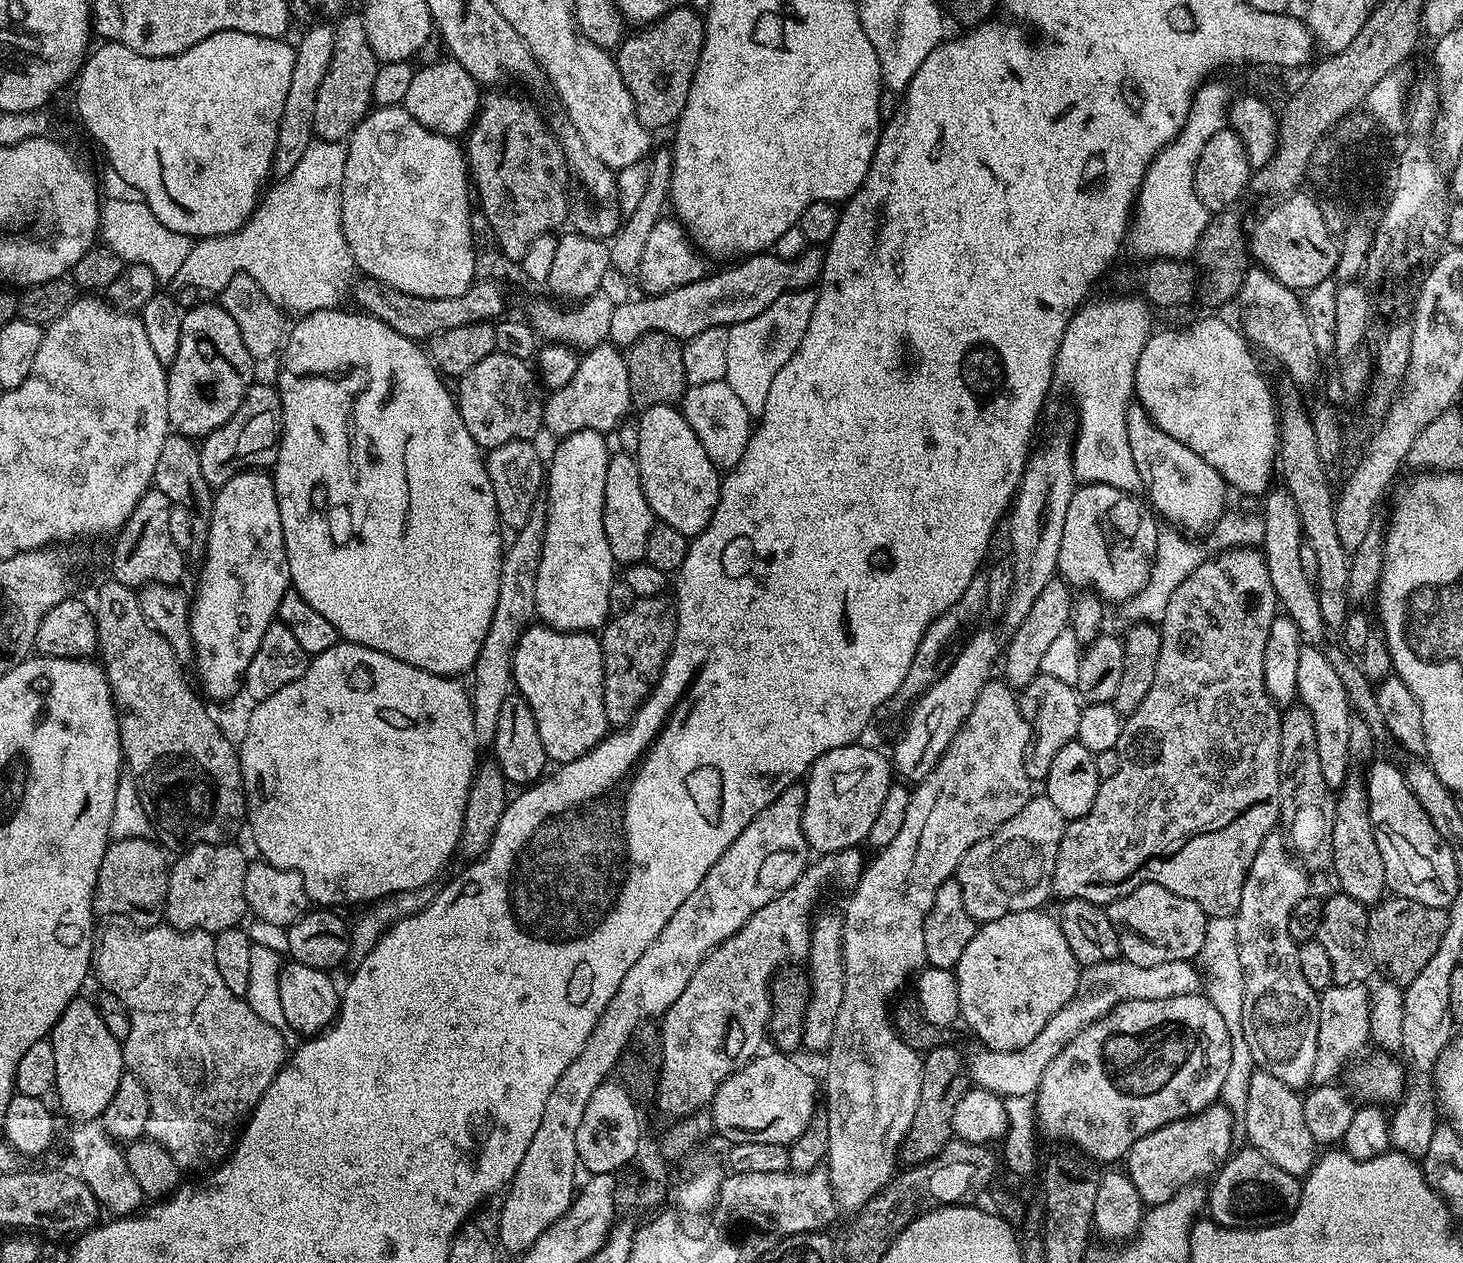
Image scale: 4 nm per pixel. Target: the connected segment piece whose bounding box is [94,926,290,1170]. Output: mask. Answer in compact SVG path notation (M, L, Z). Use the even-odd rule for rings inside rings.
M157 926L155 928L142 928L127 932L124 928L112 928L104 937L99 937L98 947L94 952L94 976L104 983L103 987L122 1001L128 1012L132 1025L130 1034L122 1041L124 1051L124 1066L131 1075L136 1076L146 1086L150 1098L150 1118L146 1122L147 1139L161 1144L174 1158L174 1162L181 1170L188 1168L211 1169L219 1165L231 1153L247 1119L256 1109L256 1104L266 1094L270 1082L284 1066L290 1055L290 1048L284 1045L284 1036L279 1027L264 1022L248 1005L244 998L235 996L222 982L222 974L218 974L218 962L214 962L214 946L216 937L210 932L179 932L171 926Z

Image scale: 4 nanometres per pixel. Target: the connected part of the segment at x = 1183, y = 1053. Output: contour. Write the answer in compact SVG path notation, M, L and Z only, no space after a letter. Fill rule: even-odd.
M1207 996L1127 1000L1114 1006L1098 1022L1086 1026L1046 1066L1034 1097L1034 1119L1043 1135L1045 1132L1052 1140L1065 1140L1065 1145L1075 1146L1097 1165L1112 1166L1115 1160L1127 1157L1138 1138L1146 1138L1146 1134L1170 1122L1198 1114L1217 1103L1228 1071L1230 1030L1226 1030L1226 1021Z

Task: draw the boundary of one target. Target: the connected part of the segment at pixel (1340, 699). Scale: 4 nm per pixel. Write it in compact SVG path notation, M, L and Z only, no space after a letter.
M1301 647L1296 695L1302 707L1314 718L1314 738L1318 738L1318 762L1322 762L1322 778L1326 778L1333 790L1339 789L1350 772L1345 732L1350 709L1342 681L1319 647Z

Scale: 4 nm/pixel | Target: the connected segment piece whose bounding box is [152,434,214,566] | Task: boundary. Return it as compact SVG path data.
M179 434L168 435L162 446L162 454L158 454L158 466L154 466L152 483L159 492L166 494L166 498L170 498L173 506L182 507L190 514L192 541L186 549L186 560L189 565L193 564L193 566L203 564L206 544L210 538L214 490L206 482L206 478L202 478L202 462L197 441Z

